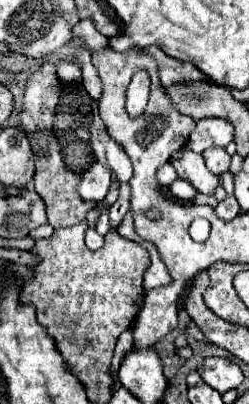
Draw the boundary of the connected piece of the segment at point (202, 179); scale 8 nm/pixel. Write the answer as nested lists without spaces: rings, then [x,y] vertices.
[[[181,148],[181,152],[173,156],[171,164],[177,170],[179,178],[191,182],[199,194],[215,194],[215,188],[221,184],[221,176],[209,172],[203,156],[195,154],[189,148]]]

